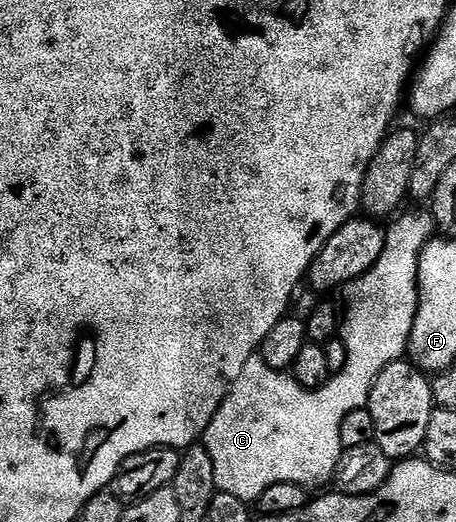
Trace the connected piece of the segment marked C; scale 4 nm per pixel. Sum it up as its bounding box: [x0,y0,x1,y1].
[203,210,435,504]

